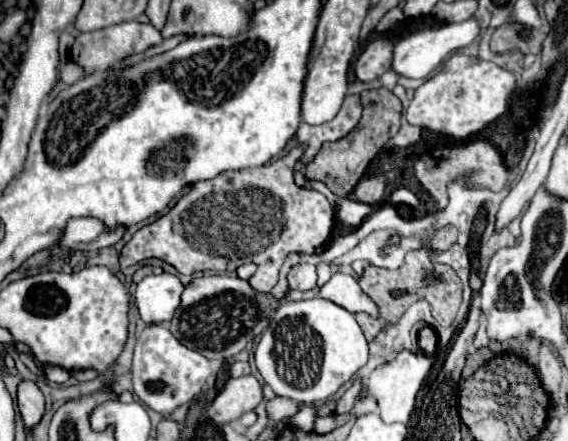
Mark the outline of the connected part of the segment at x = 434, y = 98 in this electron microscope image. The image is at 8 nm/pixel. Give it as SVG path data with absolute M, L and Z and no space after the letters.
M455 54L451 60L447 60L437 76L439 78L425 80L421 88L415 90L415 100L407 108L407 122L455 140L467 140L499 118L507 110L509 94L517 90L513 72L465 54Z

